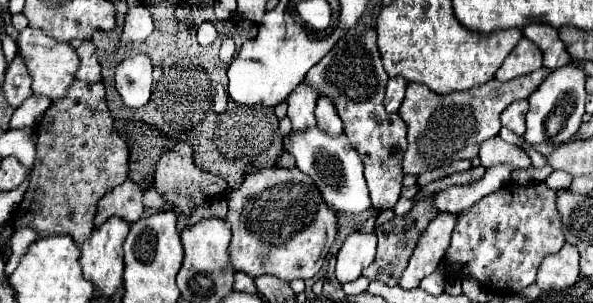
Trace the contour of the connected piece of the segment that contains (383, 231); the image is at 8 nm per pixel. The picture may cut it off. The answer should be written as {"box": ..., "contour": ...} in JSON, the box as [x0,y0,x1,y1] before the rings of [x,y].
{"box":[363,194,439,286],"contour":[[[429,194],[429,196],[417,198],[413,202],[413,208],[405,216],[395,216],[393,220],[377,226],[375,228],[375,234],[379,238],[377,256],[375,256],[375,262],[363,270],[363,276],[367,276],[369,280],[385,282],[389,286],[399,284],[399,276],[405,272],[407,262],[413,254],[413,248],[417,246],[417,240],[421,238],[421,232],[425,232],[425,228],[429,226],[429,220],[433,220],[433,216],[437,216],[437,212],[439,212],[439,208],[435,206],[435,194]]]}

